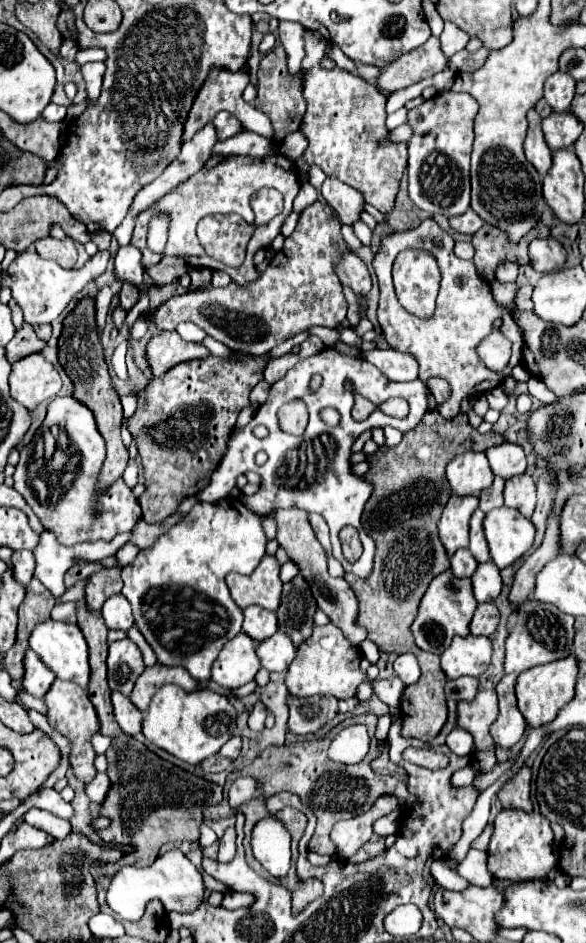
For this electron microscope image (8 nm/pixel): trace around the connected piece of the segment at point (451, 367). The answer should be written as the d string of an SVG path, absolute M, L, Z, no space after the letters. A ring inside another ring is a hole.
M428 218L414 230L386 236L382 240L380 252L374 256L374 270L376 270L376 276L380 282L378 322L384 330L384 338L388 340L388 344L394 350L410 352L418 360L422 382L428 382L428 378L438 376L450 384L450 398L444 400L442 406L430 406L430 408L438 410L438 414L442 414L444 418L454 418L460 412L460 400L462 398L484 394L484 392L496 388L498 384L502 384L502 380L510 376L512 368L522 362L522 344L524 344L522 336L518 334L516 322L508 316L506 310L498 308L498 304L494 302L488 282L476 272L472 262L456 258L452 248L454 248L452 236L448 236L432 218ZM406 248L418 248L418 250L430 252L436 258L438 268L442 272L440 294L436 298L436 312L428 320L422 320L422 318L408 314L400 306L400 302L394 294L392 264L394 264L394 258L398 256L398 252L402 252ZM500 316L502 316L500 332L512 342L512 358L510 358L510 364L500 374L496 374L496 372L488 370L478 360L476 346L482 338L486 338L494 330L494 322Z

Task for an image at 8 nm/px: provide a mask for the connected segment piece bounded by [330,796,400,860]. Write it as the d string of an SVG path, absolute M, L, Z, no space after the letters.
M380 796L366 814L360 814L354 820L342 820L342 822L338 822L332 828L332 832L330 832L330 838L334 840L334 844L338 849L337 855L346 860L350 856L354 856L360 850L360 846L370 840L370 836L372 836L372 824L378 818L382 818L382 816L390 814L392 810L396 810L398 806L400 804L398 804L396 796Z

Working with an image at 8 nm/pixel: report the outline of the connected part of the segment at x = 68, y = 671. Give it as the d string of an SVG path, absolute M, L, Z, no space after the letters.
M46 620L46 622L38 624L30 636L30 648L42 658L42 662L48 668L52 668L52 672L60 680L70 680L82 688L88 688L88 680L90 680L88 646L86 646L86 640L76 624L56 622L56 620Z

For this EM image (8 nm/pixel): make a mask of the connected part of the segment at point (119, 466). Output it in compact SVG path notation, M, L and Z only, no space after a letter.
M84 298L64 320L64 330L60 334L58 340L58 358L62 368L66 370L66 374L70 376L70 380L74 382L74 396L86 404L98 424L98 432L102 434L102 438L106 440L106 460L104 466L100 470L98 476L98 494L106 492L108 484L114 484L126 464L128 464L128 452L122 444L120 438L120 426L122 426L122 404L118 394L112 390L110 386L110 376L108 376L108 366L106 360L102 356L102 346L100 346L100 338L98 338L98 328L94 322L94 300L92 298Z

